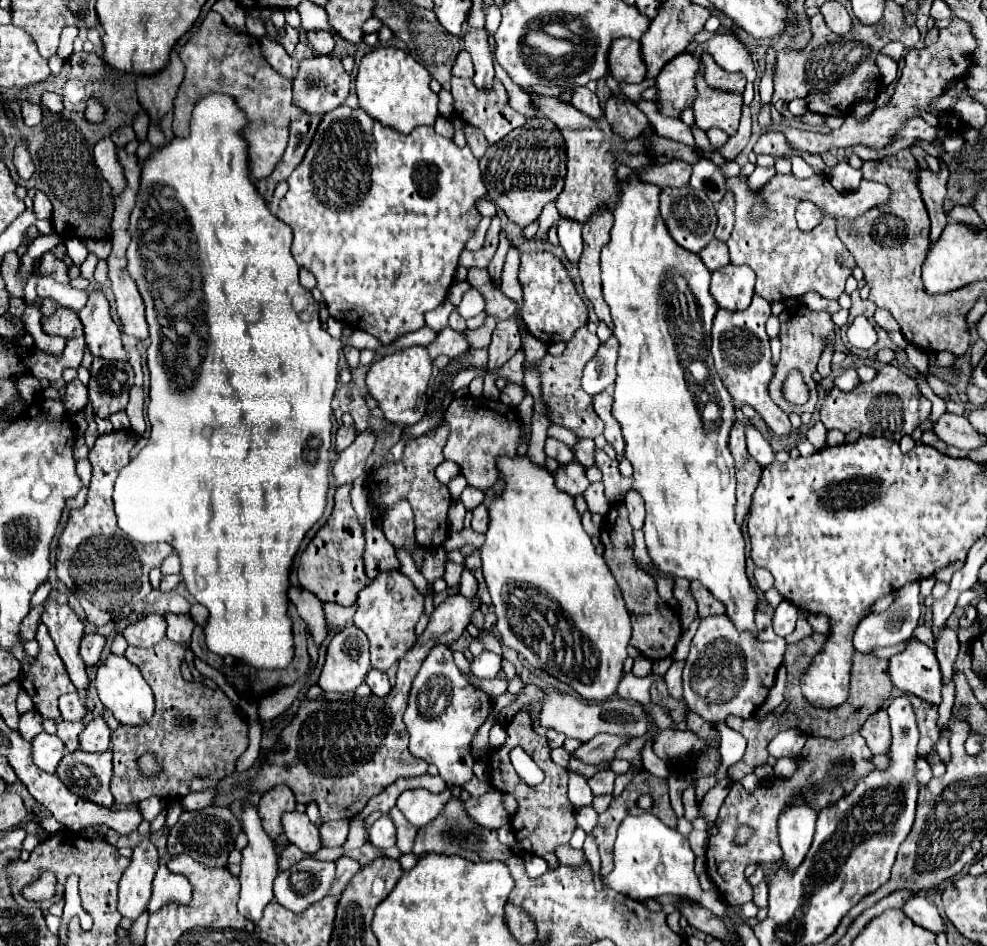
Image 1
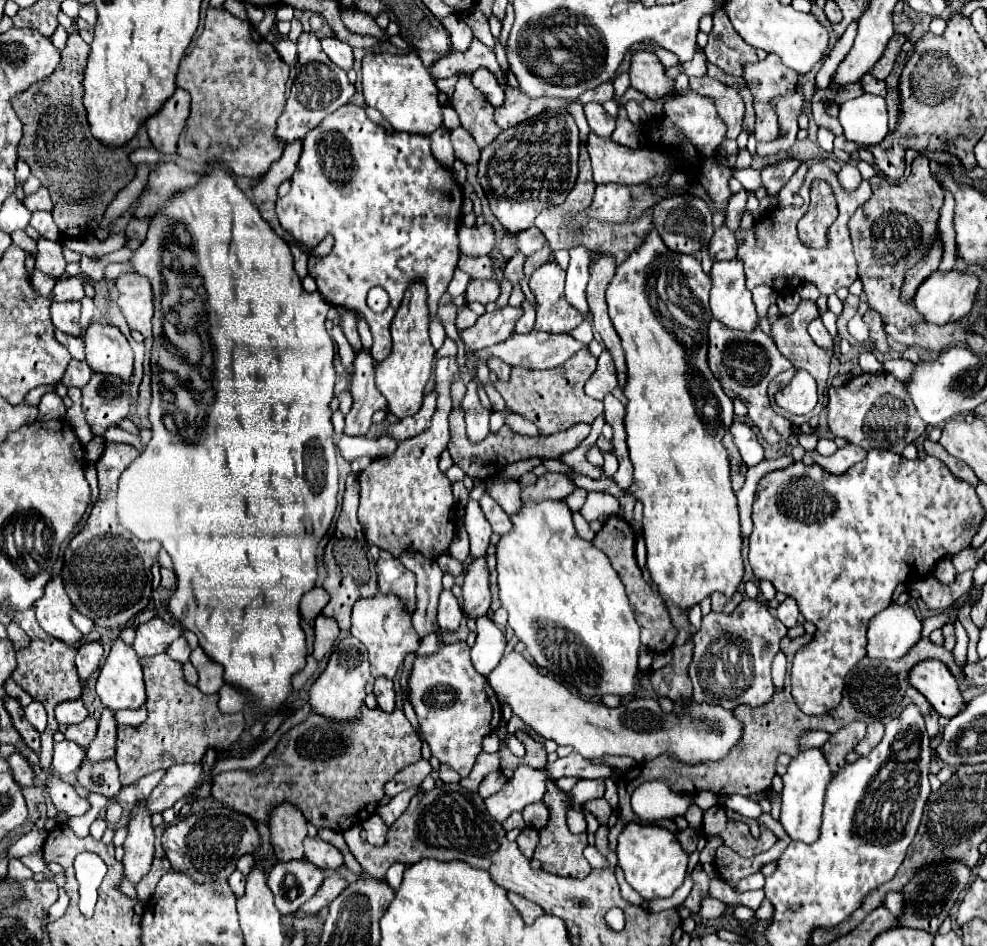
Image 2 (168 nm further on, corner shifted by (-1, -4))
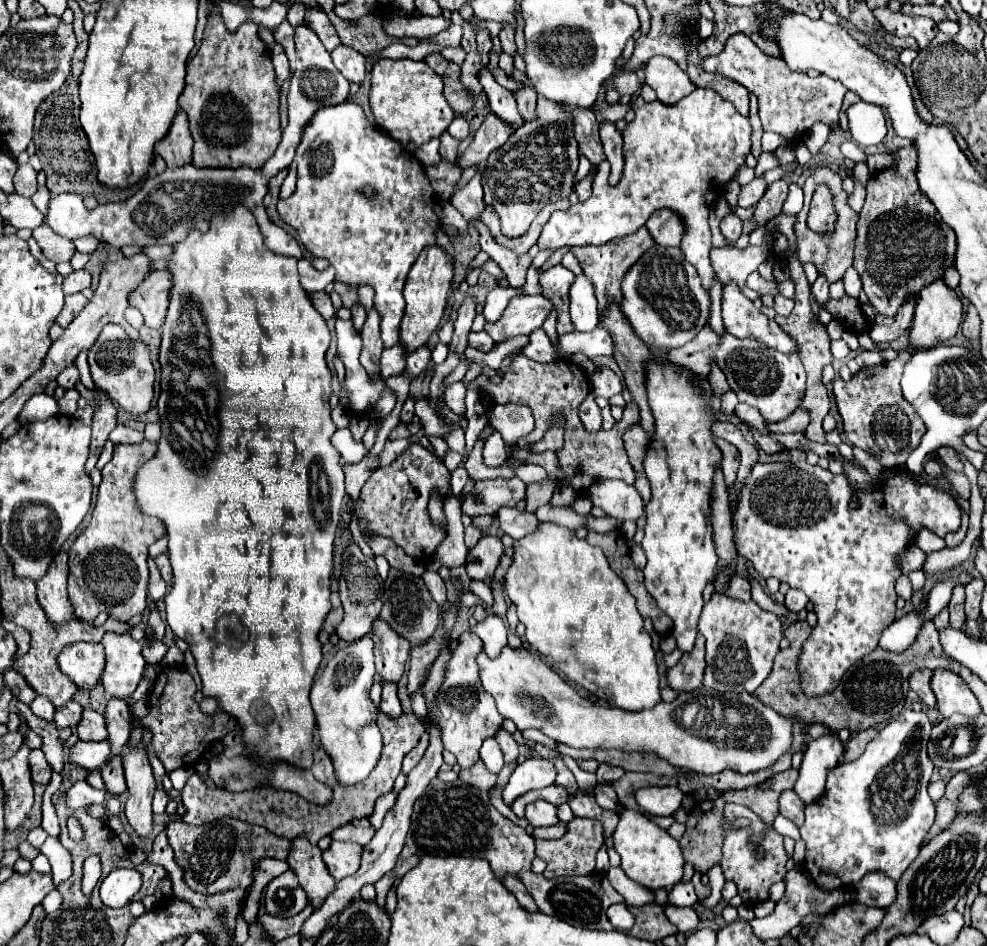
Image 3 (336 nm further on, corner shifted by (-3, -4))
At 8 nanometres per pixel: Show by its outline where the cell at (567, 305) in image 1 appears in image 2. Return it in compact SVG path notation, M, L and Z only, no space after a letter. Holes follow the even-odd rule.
M545 262L531 274L529 288L535 294L537 302L535 330L543 330L549 334L565 334L585 320L585 316L567 302L563 286L565 270L557 262Z

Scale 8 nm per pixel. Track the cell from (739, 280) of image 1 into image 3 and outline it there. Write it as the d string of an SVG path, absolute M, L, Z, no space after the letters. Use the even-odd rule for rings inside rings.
M733 282L723 288L723 324L725 330L737 338L755 338L785 354L797 352L797 342L783 332L775 320L761 314Z

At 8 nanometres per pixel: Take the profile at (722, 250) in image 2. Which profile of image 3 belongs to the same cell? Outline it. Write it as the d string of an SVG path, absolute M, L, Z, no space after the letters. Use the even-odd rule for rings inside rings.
M727 214L723 220L721 220L721 234L731 242L731 244L735 244L737 242L737 238L741 236L741 232L743 232L743 222L739 220L739 216L737 214Z

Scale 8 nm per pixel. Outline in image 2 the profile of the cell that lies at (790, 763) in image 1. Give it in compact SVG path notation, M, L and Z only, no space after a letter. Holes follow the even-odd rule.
M811 748L807 752L801 752L799 756L791 758L791 764L787 772L783 774L783 794L781 794L781 818L787 836L791 840L799 840L805 844L813 844L821 830L821 812L823 812L823 800L825 792L831 780L831 770L821 756L819 748Z

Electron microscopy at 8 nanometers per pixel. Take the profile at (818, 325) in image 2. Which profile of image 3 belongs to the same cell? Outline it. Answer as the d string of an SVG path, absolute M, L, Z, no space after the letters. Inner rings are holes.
M821 274L813 282L813 294L819 298L819 306L825 306L825 302L829 300L829 284L827 284L827 280L823 280Z

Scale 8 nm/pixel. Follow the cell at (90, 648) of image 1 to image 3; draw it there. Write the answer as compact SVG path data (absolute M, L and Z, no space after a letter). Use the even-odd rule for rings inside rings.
M75 642L67 644L57 656L59 670L69 676L79 690L93 690L105 666L105 652L101 644Z

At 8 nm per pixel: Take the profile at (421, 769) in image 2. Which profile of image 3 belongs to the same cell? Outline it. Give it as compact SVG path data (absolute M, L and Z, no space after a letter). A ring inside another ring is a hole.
M427 732L421 736L421 740L419 740L419 744L405 756L405 760L403 760L403 772L405 774L409 774L411 772L411 768L421 760L421 756L423 756L423 752L427 750L427 744L429 744L429 736L427 736Z

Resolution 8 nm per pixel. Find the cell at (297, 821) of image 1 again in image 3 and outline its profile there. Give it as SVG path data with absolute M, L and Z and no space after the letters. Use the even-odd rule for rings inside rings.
M333 842L327 852L323 852L323 860L331 872L331 876L339 882L351 874L355 874L361 866L361 854L363 848L359 844L345 844L345 842Z

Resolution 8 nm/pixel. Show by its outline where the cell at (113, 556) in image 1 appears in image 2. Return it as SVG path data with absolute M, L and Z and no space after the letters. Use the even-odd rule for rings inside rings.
M107 442L101 458L97 460L99 496L83 530L69 542L65 550L65 564L61 570L65 590L73 606L89 616L97 628L121 628L139 616L151 600L151 566L157 562L161 550L159 542L139 542L125 532L117 518L117 480L121 472L139 456L129 444Z

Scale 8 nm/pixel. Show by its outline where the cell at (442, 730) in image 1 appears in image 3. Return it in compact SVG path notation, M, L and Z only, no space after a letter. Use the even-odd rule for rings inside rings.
M463 632L447 664L445 682L443 682L443 688L439 690L441 702L437 702L437 708L435 708L435 716L443 734L445 750L455 754L457 764L461 768L471 768L471 764L479 760L479 748L483 740L495 736L495 732L501 728L501 722L503 722L503 716L497 712L493 696L485 692L479 684L479 666L475 662L479 650L481 650L479 636L471 632ZM441 692L449 696L443 696Z

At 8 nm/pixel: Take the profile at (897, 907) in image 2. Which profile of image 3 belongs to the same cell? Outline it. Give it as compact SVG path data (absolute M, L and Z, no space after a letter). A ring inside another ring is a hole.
M879 870L869 872L849 892L855 902L877 906L877 908L887 908L887 904L895 900L895 880L891 880L887 874Z

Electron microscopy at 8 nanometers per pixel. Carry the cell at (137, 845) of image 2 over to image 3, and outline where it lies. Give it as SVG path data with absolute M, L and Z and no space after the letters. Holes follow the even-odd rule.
M141 746L125 748L123 768L125 768L125 778L127 778L125 816L139 836L147 836L153 828L151 800L155 792L155 776L147 760L147 750Z

